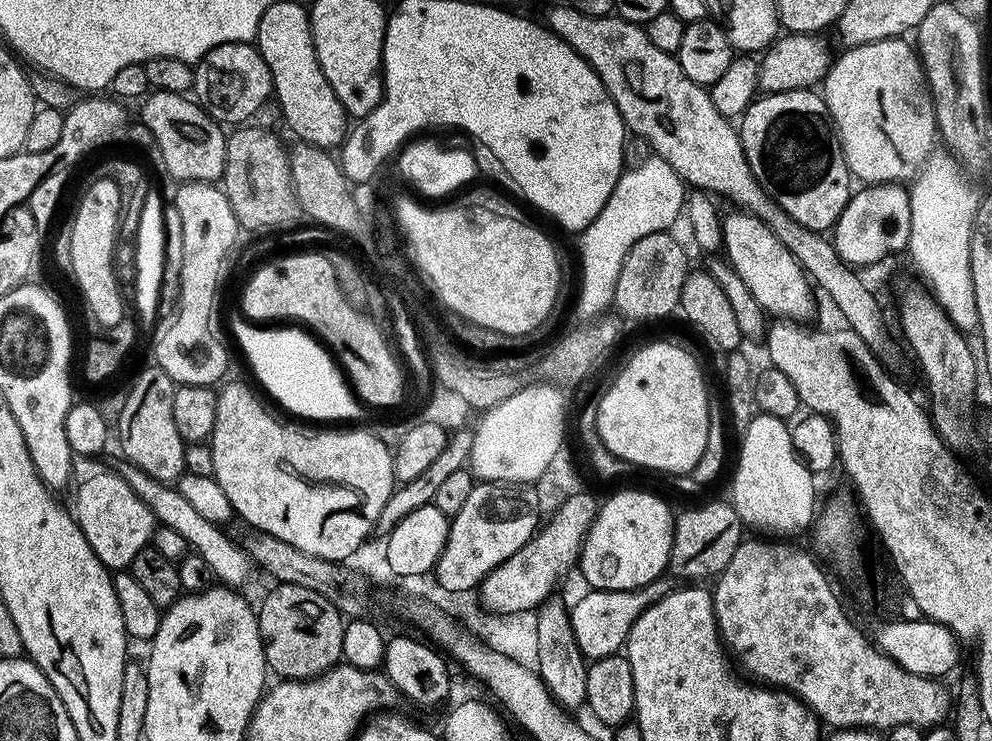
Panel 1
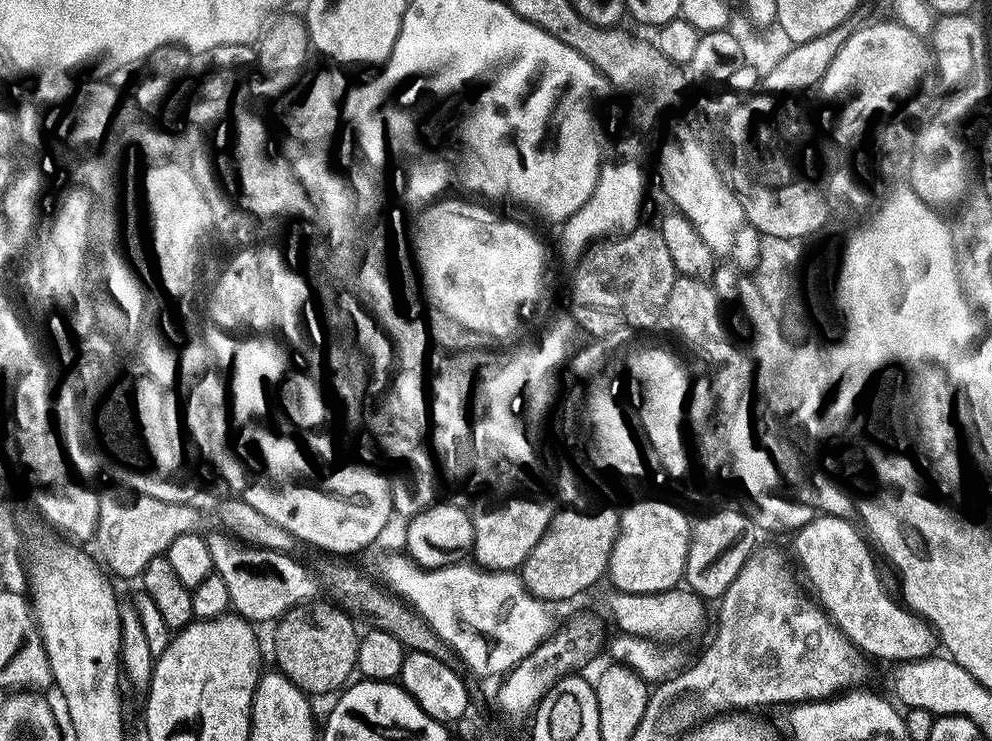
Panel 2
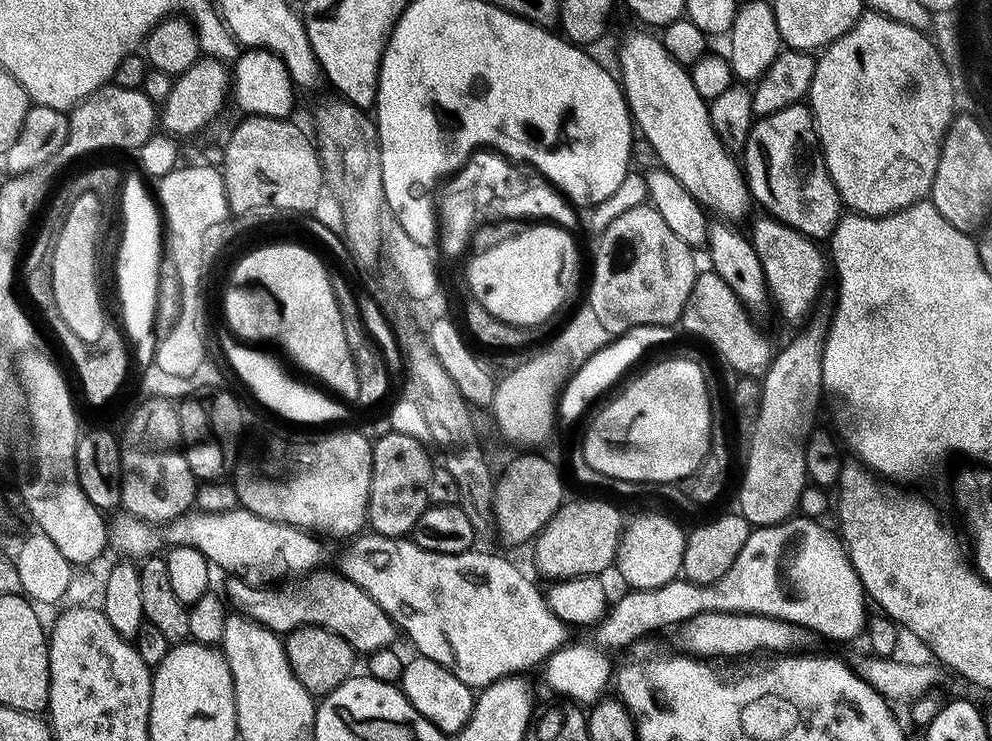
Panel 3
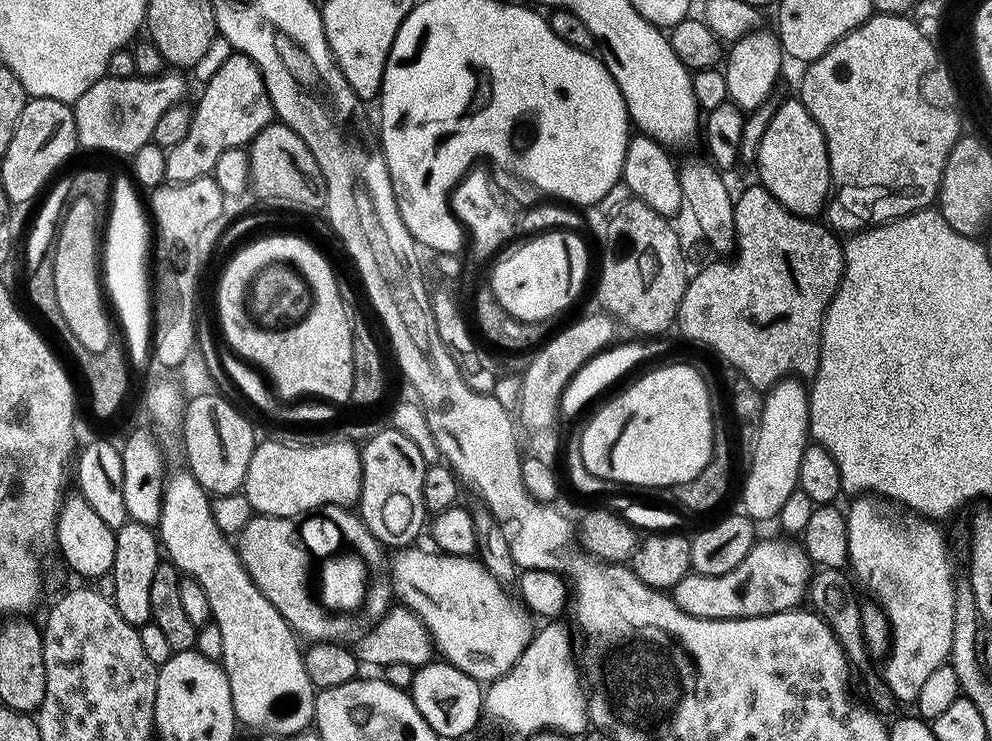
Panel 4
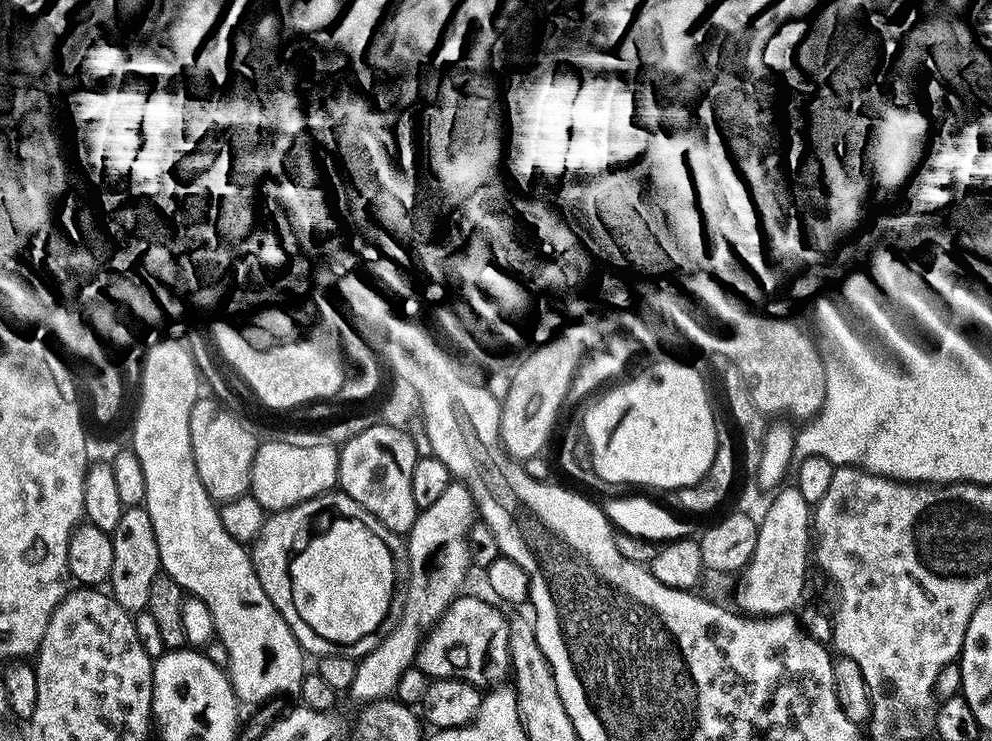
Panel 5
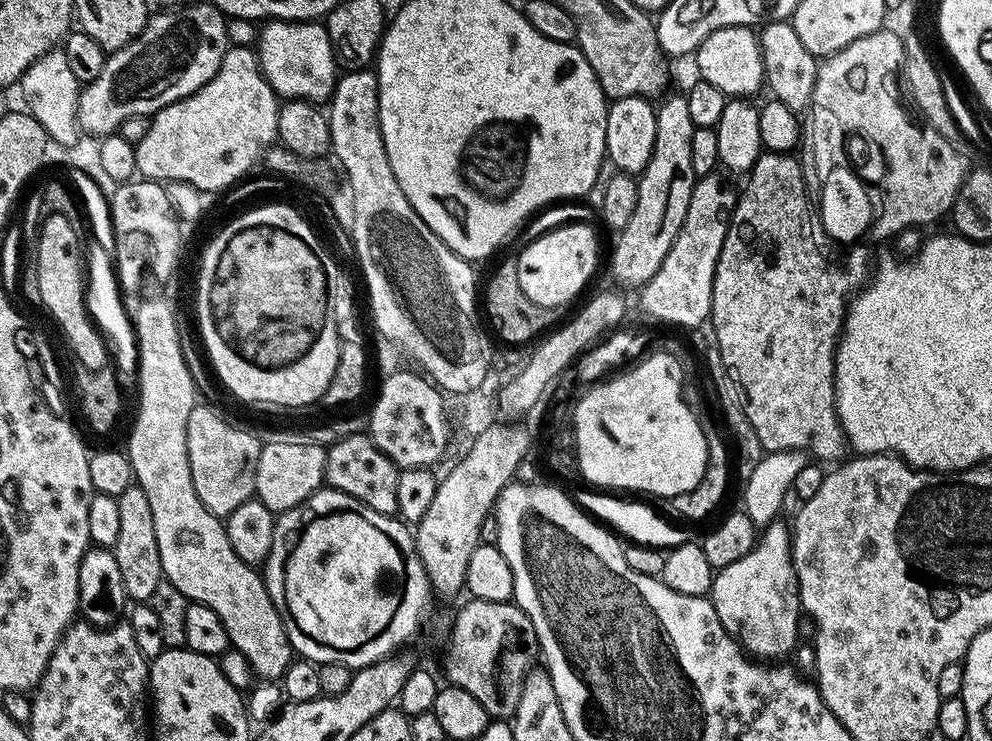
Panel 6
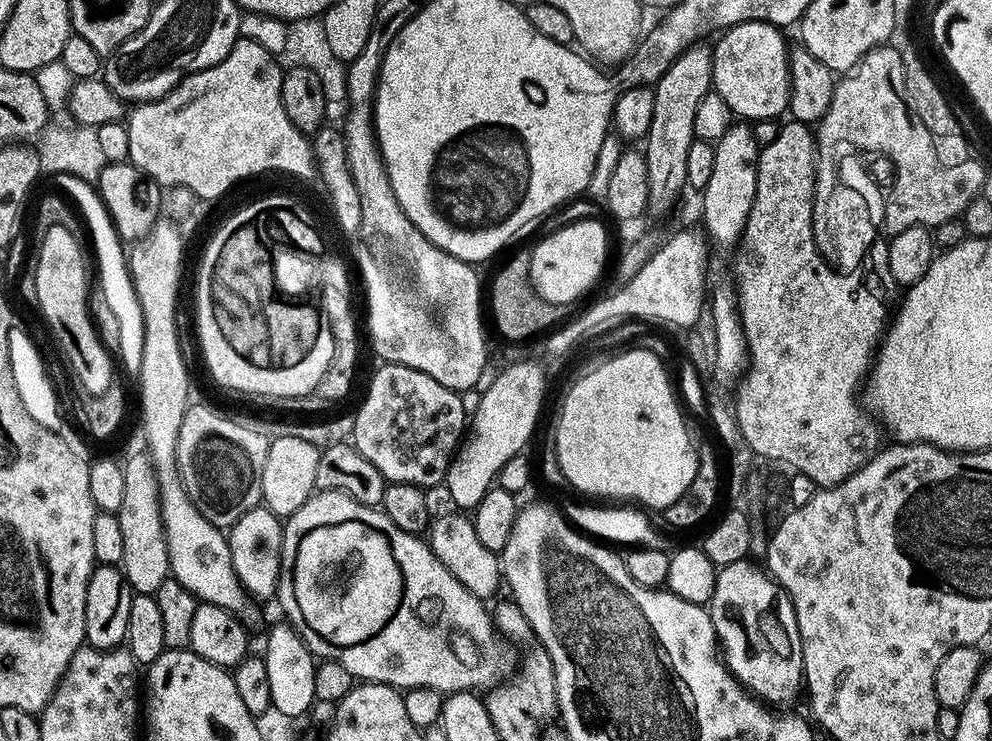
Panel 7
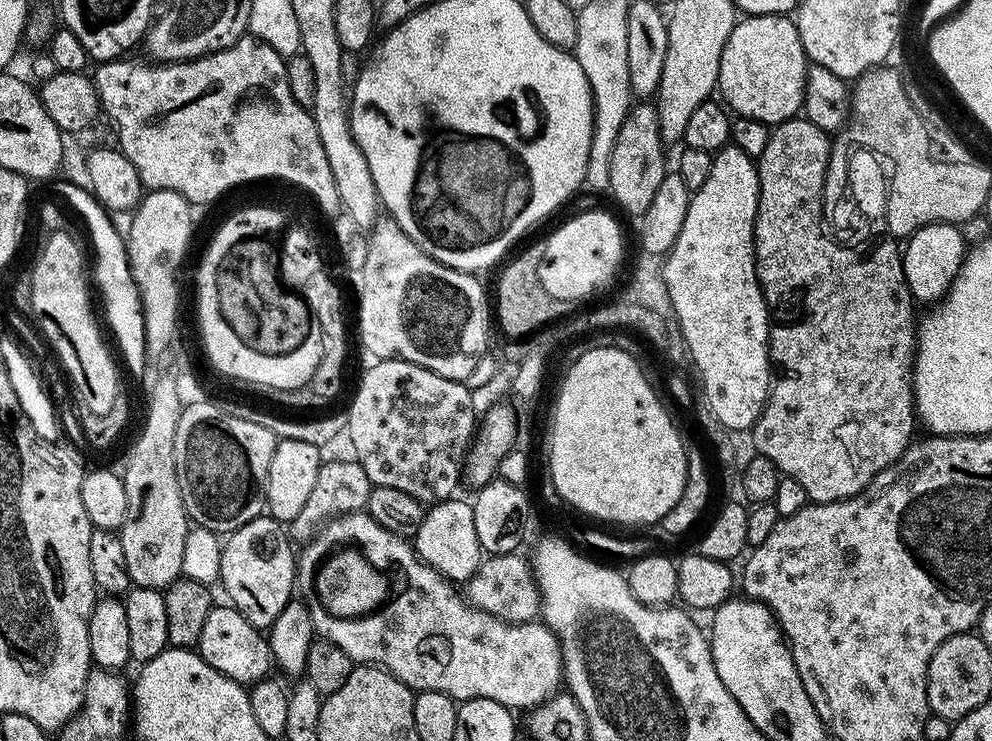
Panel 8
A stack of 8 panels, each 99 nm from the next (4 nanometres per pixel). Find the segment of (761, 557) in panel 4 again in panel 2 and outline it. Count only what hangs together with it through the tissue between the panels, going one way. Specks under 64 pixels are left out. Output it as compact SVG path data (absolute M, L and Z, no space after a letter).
M820 514L791 537L794 556L812 586L815 601L827 613L829 621L865 657L878 658L889 664L929 657L936 646L932 629L897 601L892 602L884 592L870 556L871 549L865 544L863 535L848 522L847 517Z

